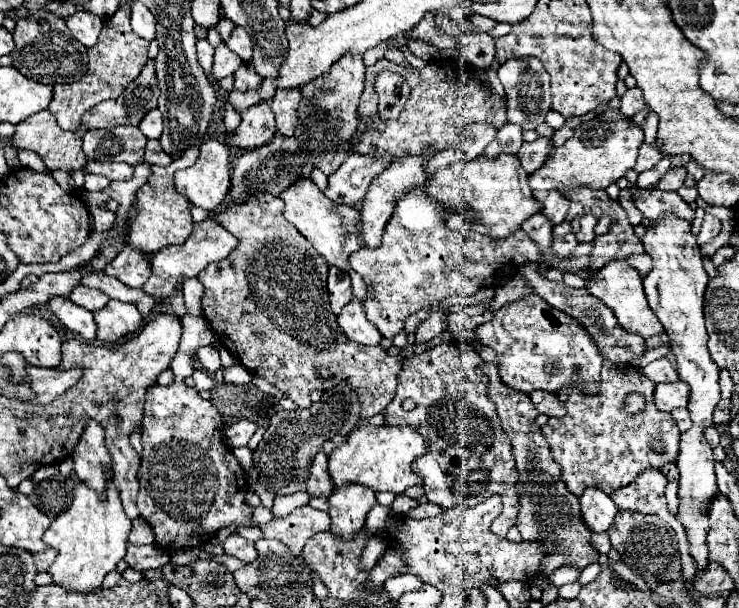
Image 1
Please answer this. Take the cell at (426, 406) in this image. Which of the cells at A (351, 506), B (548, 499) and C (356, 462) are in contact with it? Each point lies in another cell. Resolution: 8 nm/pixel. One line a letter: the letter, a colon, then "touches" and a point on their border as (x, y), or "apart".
A: apart
B: touches (508, 438)
C: touches (419, 456)

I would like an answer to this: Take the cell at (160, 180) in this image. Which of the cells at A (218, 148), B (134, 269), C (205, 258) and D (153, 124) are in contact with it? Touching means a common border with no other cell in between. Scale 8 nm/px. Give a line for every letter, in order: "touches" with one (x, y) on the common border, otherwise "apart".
A: touches (176, 189)
B: touches (136, 248)
C: touches (173, 244)
D: apart

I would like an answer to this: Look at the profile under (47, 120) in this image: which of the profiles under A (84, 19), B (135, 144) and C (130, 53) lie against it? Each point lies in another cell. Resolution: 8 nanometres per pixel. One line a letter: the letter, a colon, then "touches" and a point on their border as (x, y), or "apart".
A: apart
B: touches (82, 147)
C: touches (58, 123)

